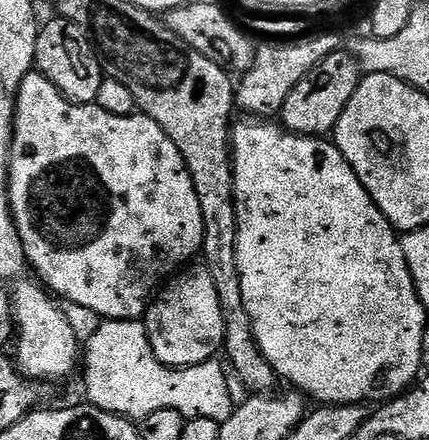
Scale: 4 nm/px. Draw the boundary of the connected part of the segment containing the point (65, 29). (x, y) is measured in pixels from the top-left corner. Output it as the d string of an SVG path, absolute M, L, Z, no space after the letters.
M61 17L43 22L36 37L34 67L41 75L48 77L48 81L52 81L52 85L56 85L56 89L70 103L97 104L104 72L90 38L80 25Z

